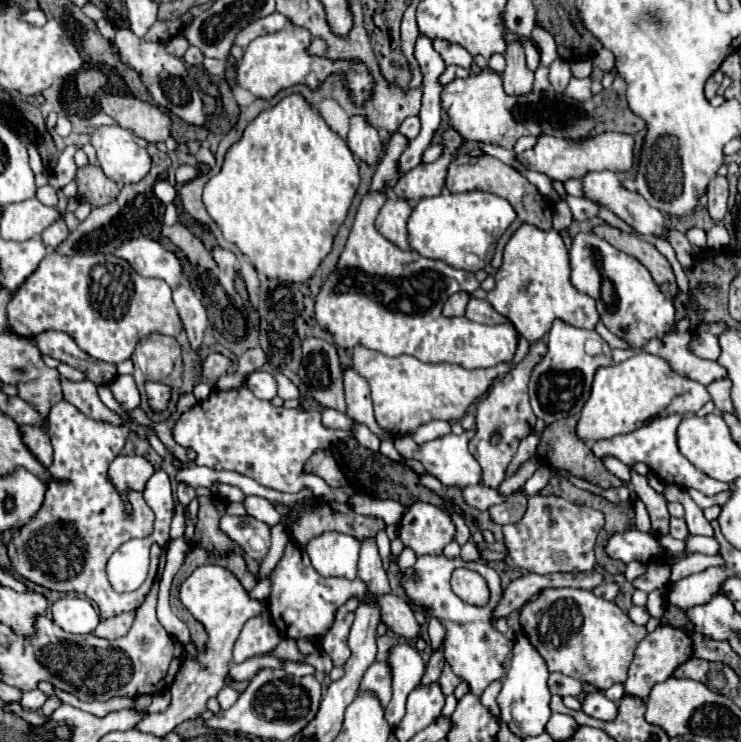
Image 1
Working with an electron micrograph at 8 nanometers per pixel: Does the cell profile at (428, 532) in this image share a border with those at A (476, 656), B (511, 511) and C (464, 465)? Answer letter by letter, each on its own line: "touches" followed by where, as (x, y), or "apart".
A: touches (429, 555)
B: apart
C: apart

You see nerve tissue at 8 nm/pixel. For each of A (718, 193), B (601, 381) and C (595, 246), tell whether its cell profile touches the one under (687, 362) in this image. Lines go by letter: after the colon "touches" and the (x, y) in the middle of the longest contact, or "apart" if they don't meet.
A: apart
B: touches (674, 369)
C: touches (660, 337)

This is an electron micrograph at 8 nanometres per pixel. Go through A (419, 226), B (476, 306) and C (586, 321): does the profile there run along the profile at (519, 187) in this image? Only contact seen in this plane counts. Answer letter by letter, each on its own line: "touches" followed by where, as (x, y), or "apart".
A: touches (486, 191)
B: apart
C: touches (535, 225)

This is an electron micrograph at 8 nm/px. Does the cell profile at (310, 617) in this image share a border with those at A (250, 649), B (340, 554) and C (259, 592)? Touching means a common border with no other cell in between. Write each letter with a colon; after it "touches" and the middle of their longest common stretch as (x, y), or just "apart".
A: touches (271, 619)
B: touches (322, 575)
C: touches (270, 586)

